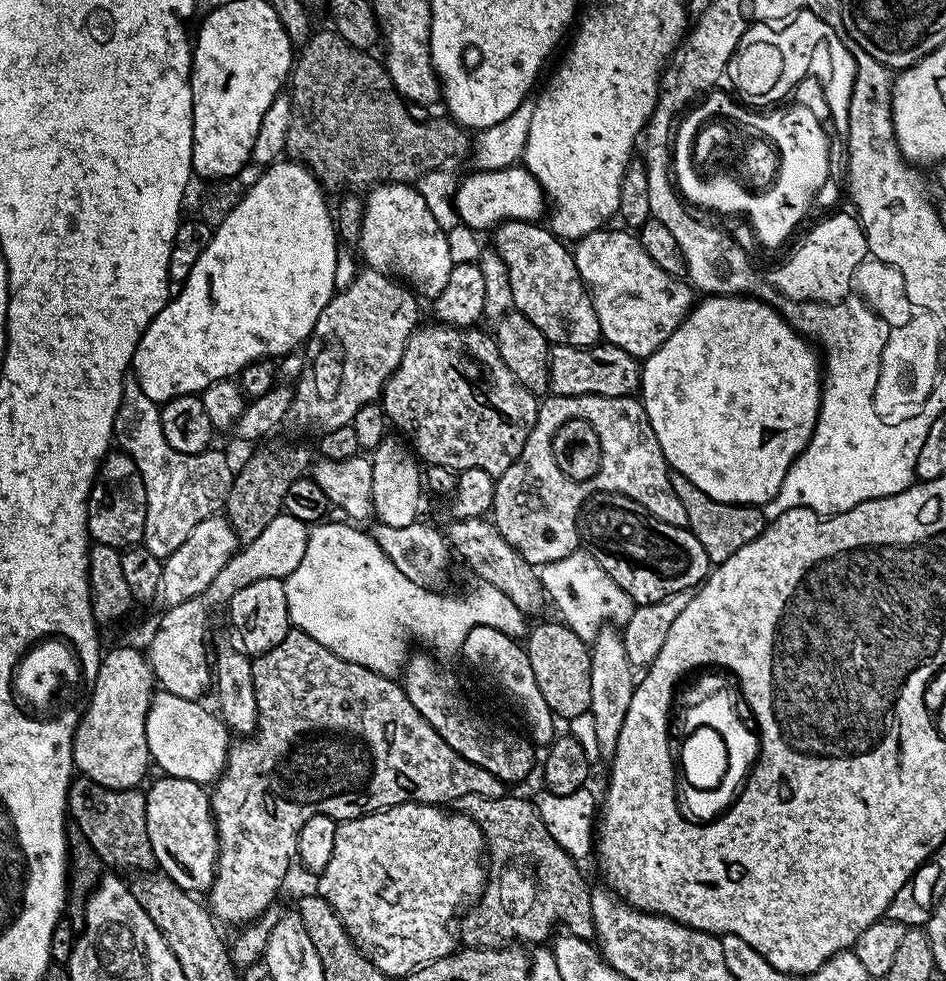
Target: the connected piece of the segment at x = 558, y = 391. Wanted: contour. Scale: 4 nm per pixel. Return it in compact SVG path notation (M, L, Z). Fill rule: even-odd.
M607 342L590 348L557 344L548 357L548 387L553 396L630 396L640 391L641 367L637 357Z

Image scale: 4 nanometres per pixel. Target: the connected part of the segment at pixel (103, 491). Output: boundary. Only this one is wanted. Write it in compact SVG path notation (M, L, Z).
M119 450L109 451L104 461L100 463L99 473L90 490L90 498L88 499L88 535L95 543L105 544L111 548L119 548L121 550L130 549L139 545L144 539L144 527L146 526L146 486L142 482L142 474L138 474L138 466L134 466L134 458L130 458L127 452Z

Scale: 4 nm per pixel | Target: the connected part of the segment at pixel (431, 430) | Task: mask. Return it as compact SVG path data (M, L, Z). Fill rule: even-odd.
M431 322L417 327L406 342L402 362L394 374L384 383L382 403L391 427L410 439L415 455L425 465L446 466L459 474L467 468L486 470L492 477L506 471L522 454L526 438L536 421L537 397L533 396L502 362L498 346L491 335L479 332L479 327L454 328L447 324Z

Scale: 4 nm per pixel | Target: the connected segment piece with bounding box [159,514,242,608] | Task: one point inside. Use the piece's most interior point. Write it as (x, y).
(186, 573)

